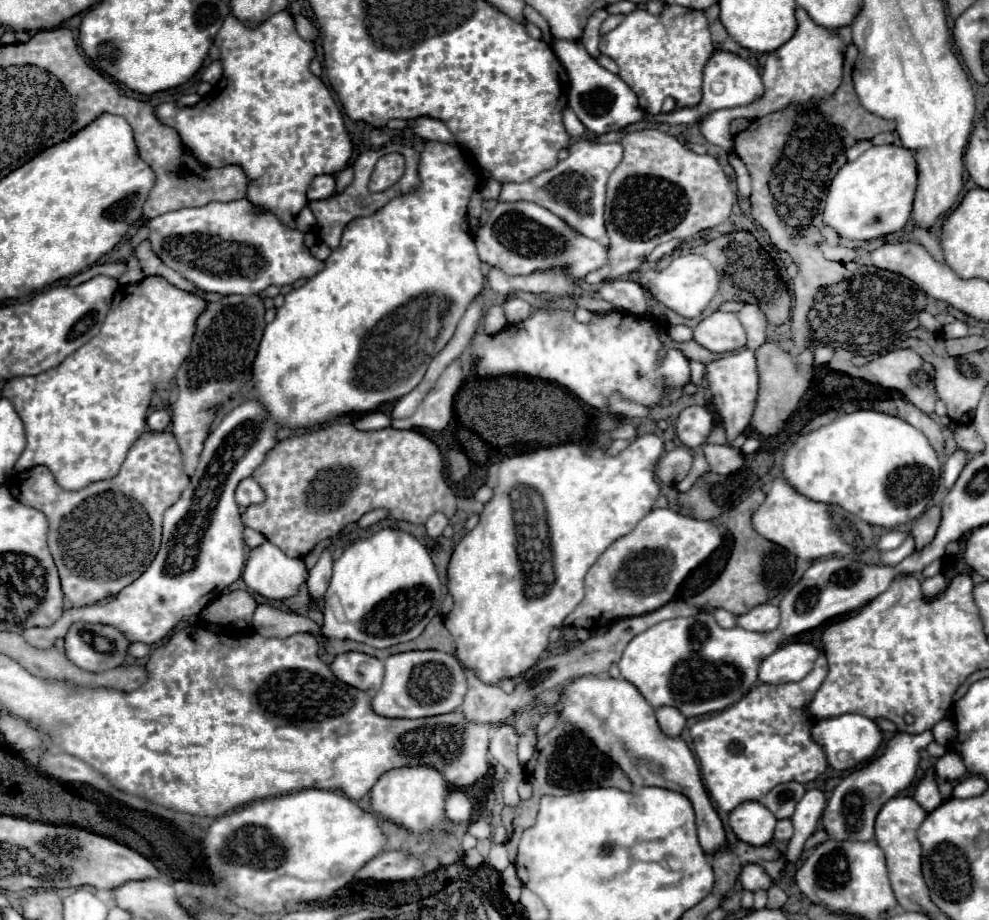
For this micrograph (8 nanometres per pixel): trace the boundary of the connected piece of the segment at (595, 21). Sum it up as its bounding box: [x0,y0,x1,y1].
[582,10,606,54]

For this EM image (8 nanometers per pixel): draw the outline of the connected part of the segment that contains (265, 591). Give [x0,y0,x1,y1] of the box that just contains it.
[242,540,308,602]

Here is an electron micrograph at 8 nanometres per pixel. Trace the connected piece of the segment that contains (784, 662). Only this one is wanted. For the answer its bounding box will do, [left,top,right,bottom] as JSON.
[758,642,820,684]

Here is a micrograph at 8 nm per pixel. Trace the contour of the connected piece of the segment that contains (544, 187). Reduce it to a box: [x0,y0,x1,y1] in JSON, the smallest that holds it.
[500,140,622,246]

